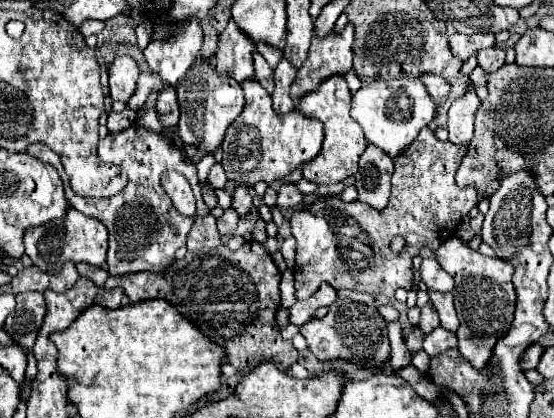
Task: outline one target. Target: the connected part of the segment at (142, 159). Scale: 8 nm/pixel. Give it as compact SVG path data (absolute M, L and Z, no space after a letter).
M132 125L120 133L110 133L104 139L100 139L100 143L98 143L98 157L106 163L122 167L130 179L128 187L124 187L112 199L94 199L94 197L76 195L70 189L70 183L62 169L60 157L56 153L52 153L52 149L48 149L40 143L34 143L32 147L28 147L28 155L56 167L64 181L64 191L66 191L68 203L74 209L78 209L80 213L94 217L106 225L106 229L110 233L108 235L108 261L106 261L110 275L128 275L128 273L138 273L138 271L164 271L174 261L176 249L186 245L186 237L194 223L194 217L180 215L176 211L176 207L172 205L170 197L166 195L166 191L162 189L160 177L166 169L176 169L192 185L192 191L194 191L194 197L198 203L196 217L210 213L210 209L206 207L206 203L202 201L202 195L200 195L196 167L182 163L180 149L174 147L172 141L168 141L164 135L148 131L138 125Z

